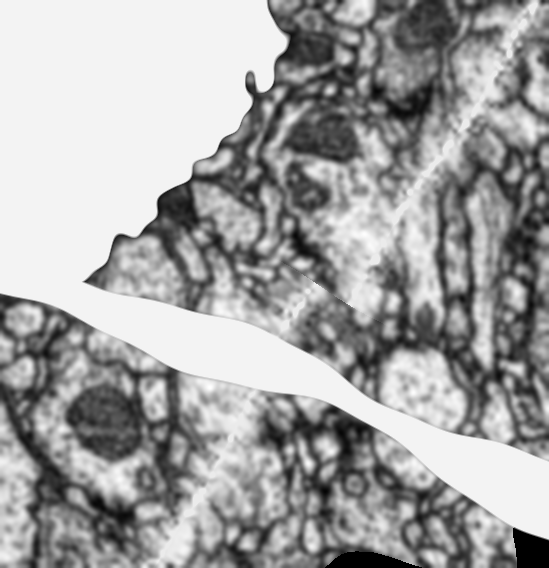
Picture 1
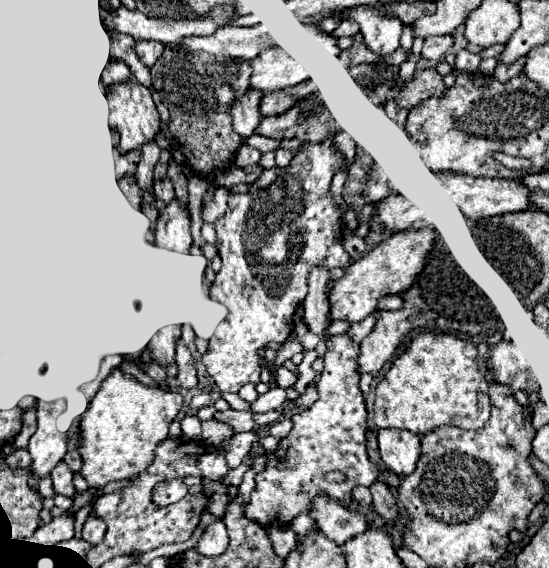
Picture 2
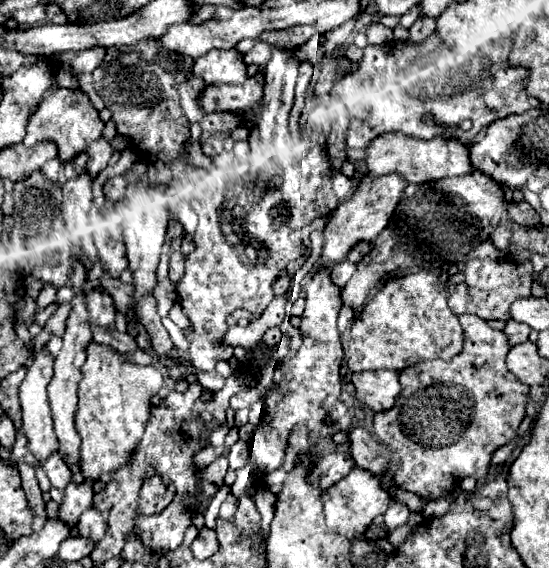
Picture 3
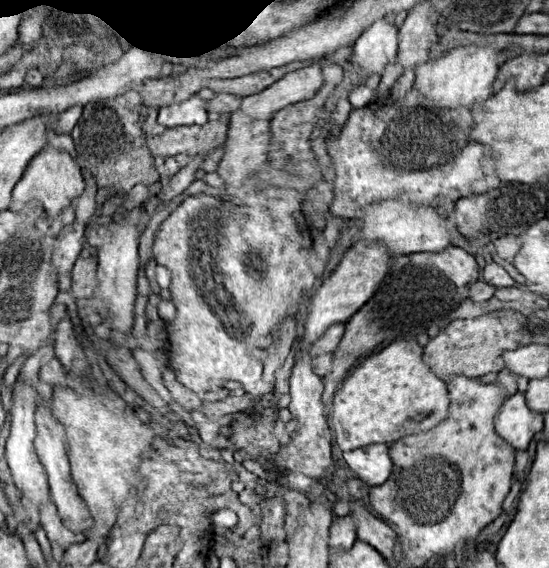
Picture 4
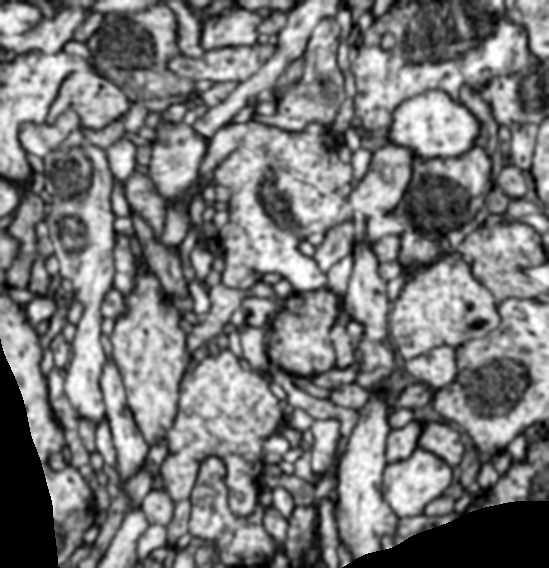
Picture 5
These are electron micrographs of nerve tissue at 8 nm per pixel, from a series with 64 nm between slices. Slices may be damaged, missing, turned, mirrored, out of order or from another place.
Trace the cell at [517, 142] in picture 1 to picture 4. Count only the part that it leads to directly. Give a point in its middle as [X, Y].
[0, 225]

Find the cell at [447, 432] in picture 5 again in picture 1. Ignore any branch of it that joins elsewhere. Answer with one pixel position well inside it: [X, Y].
[176, 447]

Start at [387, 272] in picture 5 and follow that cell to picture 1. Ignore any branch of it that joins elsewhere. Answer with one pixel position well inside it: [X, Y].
[204, 240]

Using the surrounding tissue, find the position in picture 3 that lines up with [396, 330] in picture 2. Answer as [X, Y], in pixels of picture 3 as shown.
[371, 272]

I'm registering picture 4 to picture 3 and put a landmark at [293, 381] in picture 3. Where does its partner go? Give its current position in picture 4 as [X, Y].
[290, 461]

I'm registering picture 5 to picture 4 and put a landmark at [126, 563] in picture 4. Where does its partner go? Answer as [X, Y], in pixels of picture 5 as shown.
[182, 492]

